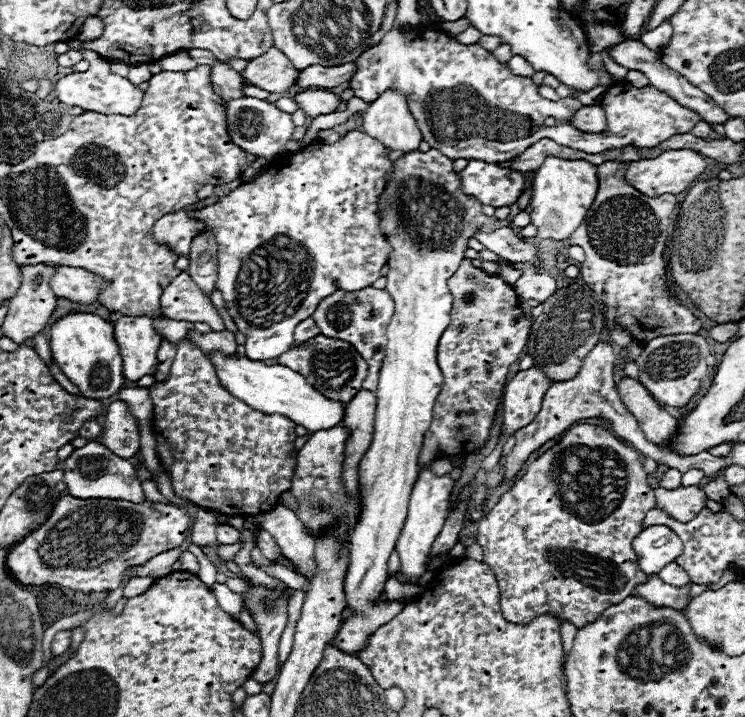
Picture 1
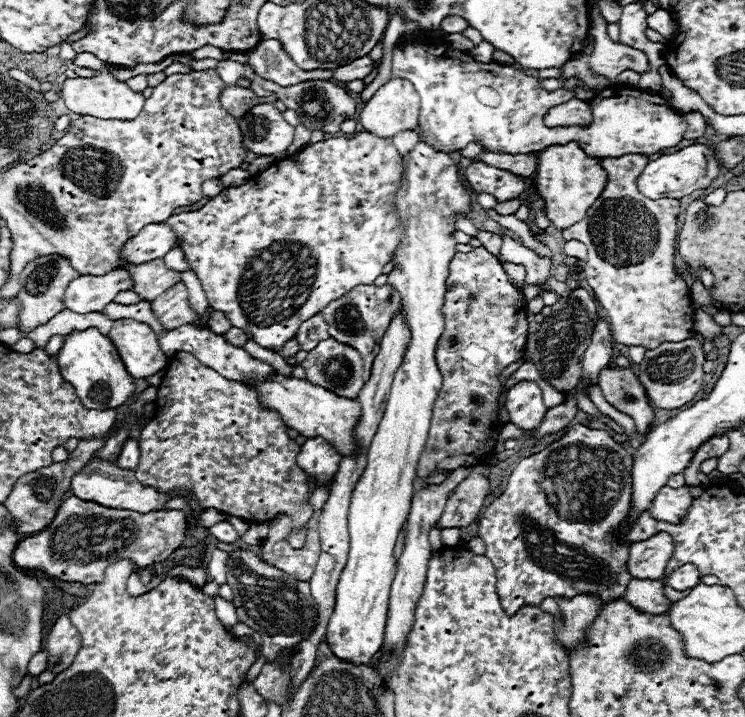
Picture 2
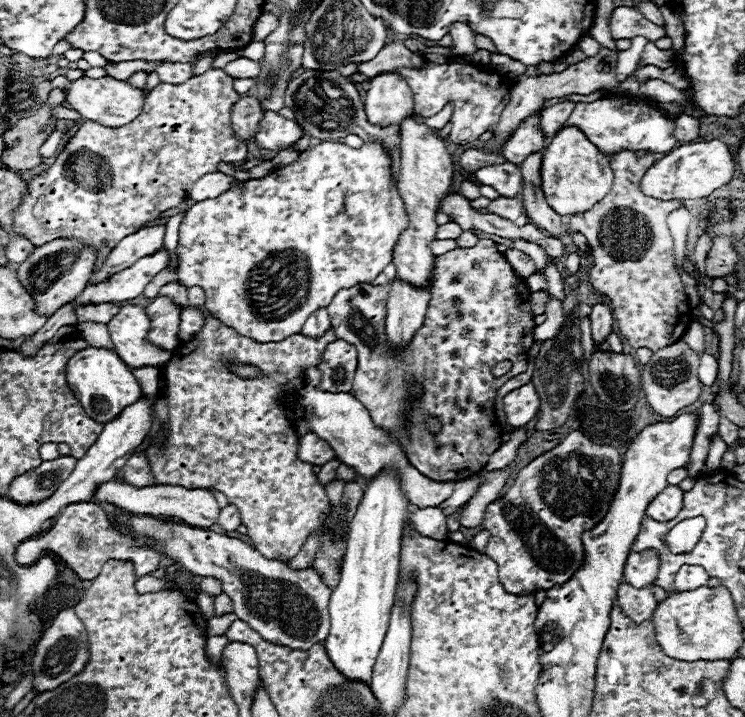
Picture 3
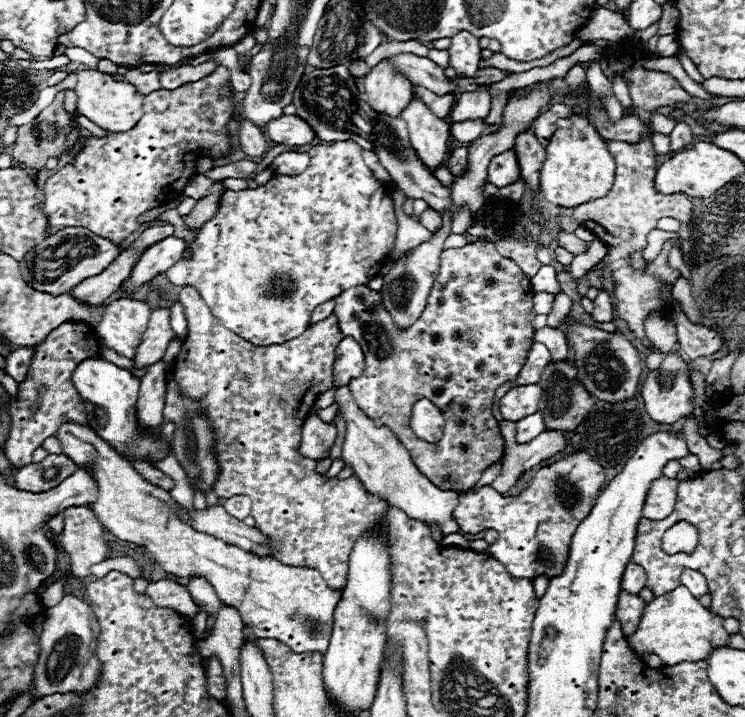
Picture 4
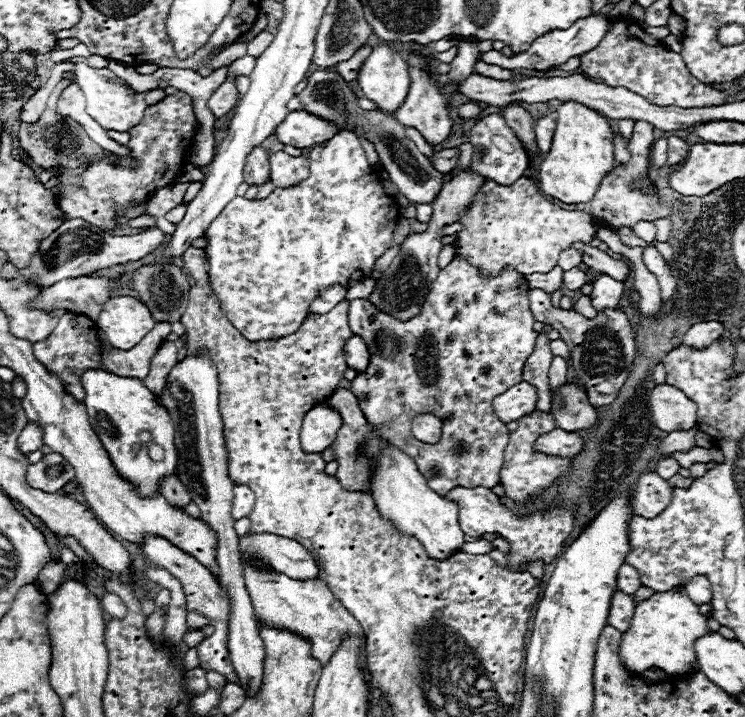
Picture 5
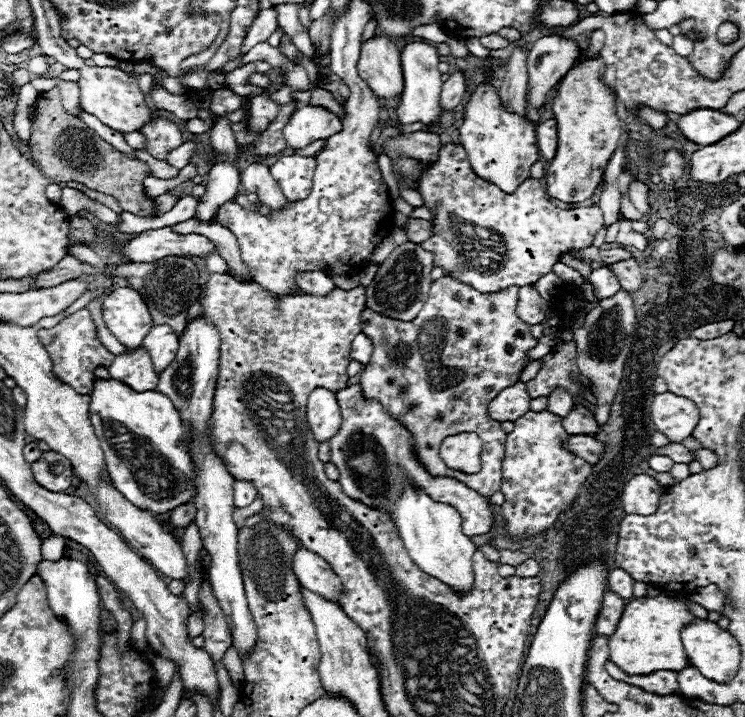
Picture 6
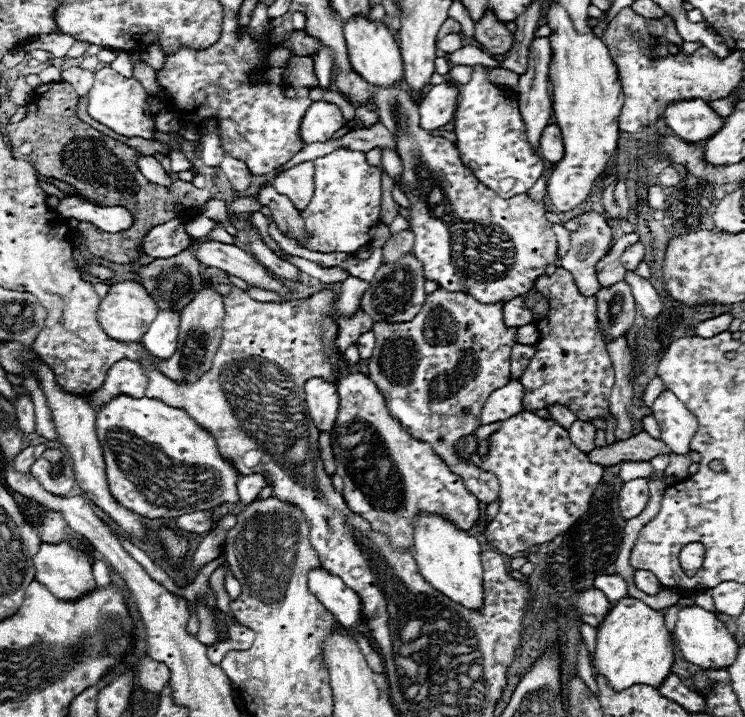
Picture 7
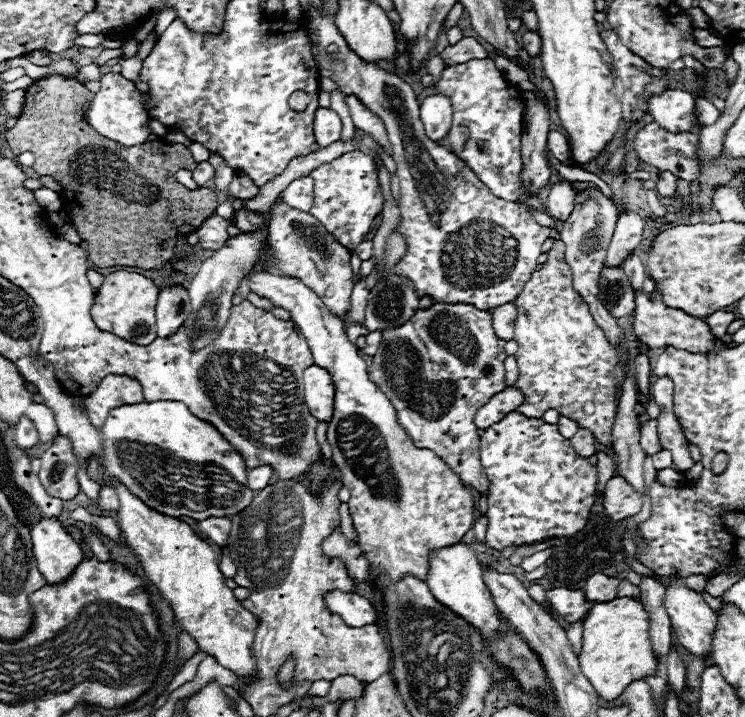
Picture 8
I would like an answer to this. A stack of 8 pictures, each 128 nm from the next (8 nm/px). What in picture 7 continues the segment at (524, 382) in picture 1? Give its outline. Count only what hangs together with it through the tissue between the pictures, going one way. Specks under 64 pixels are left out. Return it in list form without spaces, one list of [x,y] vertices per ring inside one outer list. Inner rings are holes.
[[[518,380],[508,382],[506,386],[502,386],[500,390],[492,392],[488,396],[488,400],[484,402],[482,414],[480,414],[480,422],[482,424],[492,424],[492,422],[500,422],[506,420],[518,412],[522,412],[522,400],[524,400],[524,388]]]

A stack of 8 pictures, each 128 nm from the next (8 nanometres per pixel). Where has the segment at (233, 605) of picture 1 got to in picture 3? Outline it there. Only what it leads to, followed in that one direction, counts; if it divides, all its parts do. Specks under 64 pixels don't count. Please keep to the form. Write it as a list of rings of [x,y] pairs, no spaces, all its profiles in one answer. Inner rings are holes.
[[[226,614],[226,616],[222,616],[222,618],[210,618],[208,624],[206,624],[208,636],[220,636],[220,634],[224,634],[234,620],[236,620],[234,614]]]

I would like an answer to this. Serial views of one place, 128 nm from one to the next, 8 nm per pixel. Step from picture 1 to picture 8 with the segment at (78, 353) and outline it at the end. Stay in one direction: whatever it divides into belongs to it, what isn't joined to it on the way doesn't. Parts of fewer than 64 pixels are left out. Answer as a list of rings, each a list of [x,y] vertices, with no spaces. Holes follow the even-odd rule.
[[[158,400],[124,404],[110,410],[100,434],[104,444],[104,468],[108,476],[124,482],[124,486],[146,506],[166,516],[190,516],[194,520],[204,520],[210,516],[234,516],[250,506],[252,498],[256,496],[254,490],[248,490],[248,466],[242,454],[236,452],[210,422],[190,414],[182,402]],[[102,488],[100,494],[98,494],[98,500],[96,500],[96,506],[104,512],[104,510],[118,510],[120,508],[120,502],[116,498],[116,492],[114,488]]]

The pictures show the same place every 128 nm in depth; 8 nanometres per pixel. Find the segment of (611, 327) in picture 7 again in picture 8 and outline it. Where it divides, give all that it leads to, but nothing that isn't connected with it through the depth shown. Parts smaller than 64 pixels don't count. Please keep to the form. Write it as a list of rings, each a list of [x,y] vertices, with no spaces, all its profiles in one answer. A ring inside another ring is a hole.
[[[604,266],[602,274],[600,274],[600,300],[604,302],[606,310],[614,316],[614,318],[622,318],[628,316],[630,312],[634,312],[636,302],[634,302],[634,292],[630,288],[630,282],[622,270],[622,266],[618,268],[608,268]]]

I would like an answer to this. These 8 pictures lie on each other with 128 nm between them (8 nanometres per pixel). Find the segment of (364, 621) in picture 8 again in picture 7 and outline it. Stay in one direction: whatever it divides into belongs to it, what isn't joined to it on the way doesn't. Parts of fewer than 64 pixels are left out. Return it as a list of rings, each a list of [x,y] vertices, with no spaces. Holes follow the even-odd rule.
[[[320,568],[308,574],[308,586],[312,594],[326,606],[326,610],[340,620],[342,626],[350,628],[360,620],[360,596],[344,586],[338,576]]]

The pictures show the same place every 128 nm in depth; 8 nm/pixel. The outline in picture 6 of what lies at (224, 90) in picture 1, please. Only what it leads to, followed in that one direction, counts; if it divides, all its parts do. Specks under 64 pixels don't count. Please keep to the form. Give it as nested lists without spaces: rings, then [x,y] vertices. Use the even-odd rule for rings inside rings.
[[[254,162],[242,172],[242,188],[246,192],[258,194],[260,202],[266,204],[270,210],[280,210],[288,204],[286,196],[282,194],[282,190],[270,174],[270,168],[262,162]]]

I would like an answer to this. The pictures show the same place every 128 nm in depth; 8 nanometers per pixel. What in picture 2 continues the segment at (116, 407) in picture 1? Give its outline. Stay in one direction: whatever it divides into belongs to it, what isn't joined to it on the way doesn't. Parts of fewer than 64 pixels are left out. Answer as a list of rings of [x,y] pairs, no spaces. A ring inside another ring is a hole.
[[[128,438],[128,442],[124,444],[122,448],[122,454],[118,456],[118,462],[116,466],[124,468],[124,470],[136,470],[140,462],[140,448],[138,448],[138,442],[134,438]]]

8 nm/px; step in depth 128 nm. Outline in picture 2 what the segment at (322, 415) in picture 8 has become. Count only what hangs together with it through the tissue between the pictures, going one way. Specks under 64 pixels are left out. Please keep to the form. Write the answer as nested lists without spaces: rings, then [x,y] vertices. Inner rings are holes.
[[[308,438],[298,452],[298,466],[316,482],[332,480],[342,456],[324,438]]]

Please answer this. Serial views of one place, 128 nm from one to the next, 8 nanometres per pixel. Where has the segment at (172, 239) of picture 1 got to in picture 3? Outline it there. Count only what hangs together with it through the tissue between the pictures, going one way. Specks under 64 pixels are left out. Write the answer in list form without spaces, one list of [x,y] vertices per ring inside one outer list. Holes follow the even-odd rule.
[[[164,224],[144,226],[136,234],[130,234],[124,240],[120,240],[118,246],[104,260],[102,268],[98,272],[94,272],[94,276],[90,278],[88,284],[104,282],[110,276],[118,274],[120,270],[132,266],[136,260],[140,260],[140,258],[144,258],[144,256],[154,254],[156,250],[160,250],[162,242],[164,242],[164,230],[166,230]]]

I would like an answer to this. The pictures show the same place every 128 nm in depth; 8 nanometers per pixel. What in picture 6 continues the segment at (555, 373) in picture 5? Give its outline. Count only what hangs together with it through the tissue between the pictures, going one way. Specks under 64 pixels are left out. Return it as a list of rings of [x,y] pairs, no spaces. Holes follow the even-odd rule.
[[[556,390],[556,392],[552,392],[552,396],[548,398],[546,410],[552,412],[552,414],[556,414],[556,416],[560,416],[560,418],[566,418],[568,412],[572,410],[572,406],[574,406],[574,400],[570,398],[570,394],[564,392],[564,390]]]

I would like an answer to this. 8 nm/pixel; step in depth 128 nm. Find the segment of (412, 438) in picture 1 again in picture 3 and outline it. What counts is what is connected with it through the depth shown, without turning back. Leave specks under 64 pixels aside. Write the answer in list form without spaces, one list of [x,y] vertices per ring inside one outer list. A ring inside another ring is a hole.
[[[408,116],[400,122],[402,134],[402,164],[400,164],[400,180],[398,192],[406,206],[408,214],[408,230],[400,234],[400,240],[394,248],[392,264],[398,270],[398,278],[410,282],[414,286],[424,286],[434,270],[434,256],[428,248],[428,242],[436,238],[438,224],[434,222],[434,214],[438,212],[438,202],[452,192],[452,158],[446,148],[446,140],[436,136],[430,126],[418,122],[416,116]],[[382,470],[364,490],[364,500],[350,524],[346,554],[342,560],[340,584],[332,590],[330,598],[330,634],[324,650],[338,672],[348,680],[364,682],[370,686],[372,670],[380,654],[394,594],[398,584],[400,566],[400,538],[402,526],[408,516],[410,504],[400,492],[398,476],[392,470]]]

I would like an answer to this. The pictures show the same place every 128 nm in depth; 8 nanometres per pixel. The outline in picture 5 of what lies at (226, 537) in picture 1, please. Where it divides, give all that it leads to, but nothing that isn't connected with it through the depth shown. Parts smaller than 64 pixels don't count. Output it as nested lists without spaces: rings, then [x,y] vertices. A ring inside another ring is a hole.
[[[234,486],[234,500],[232,500],[232,518],[240,520],[252,512],[254,506],[254,494],[248,486]]]

